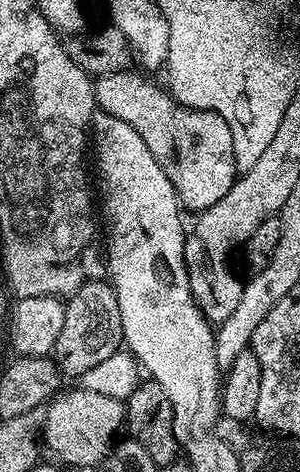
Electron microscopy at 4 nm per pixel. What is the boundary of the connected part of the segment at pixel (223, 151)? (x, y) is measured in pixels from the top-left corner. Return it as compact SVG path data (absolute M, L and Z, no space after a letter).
M122 70L116 74L104 74L94 83L95 104L102 113L109 116L117 116L117 120L125 120L145 140L145 148L153 152L157 164L167 173L173 188L177 192L180 203L194 212L207 210L225 192L231 190L237 177L235 165L235 153L233 152L233 136L229 132L229 124L221 116L217 116L212 110L190 110L176 102L166 89L163 90L155 82L150 82L142 73L135 74L131 70Z

